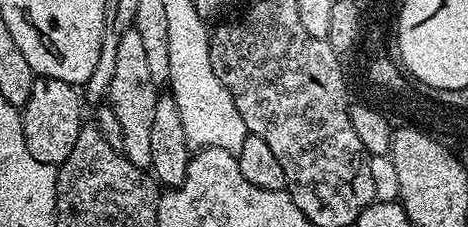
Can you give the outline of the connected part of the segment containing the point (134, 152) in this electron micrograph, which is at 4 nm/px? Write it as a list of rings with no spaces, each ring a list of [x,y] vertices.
[[[135,29],[122,33],[122,41],[118,41],[118,54],[114,60],[114,81],[110,81],[106,99],[112,108],[114,117],[118,117],[122,125],[122,145],[124,146],[123,155],[130,162],[139,167],[148,169],[151,165],[150,157],[150,129],[153,128],[153,118],[155,111],[155,101],[158,96],[158,84],[150,77],[150,68],[146,61],[146,52],[139,34]]]

